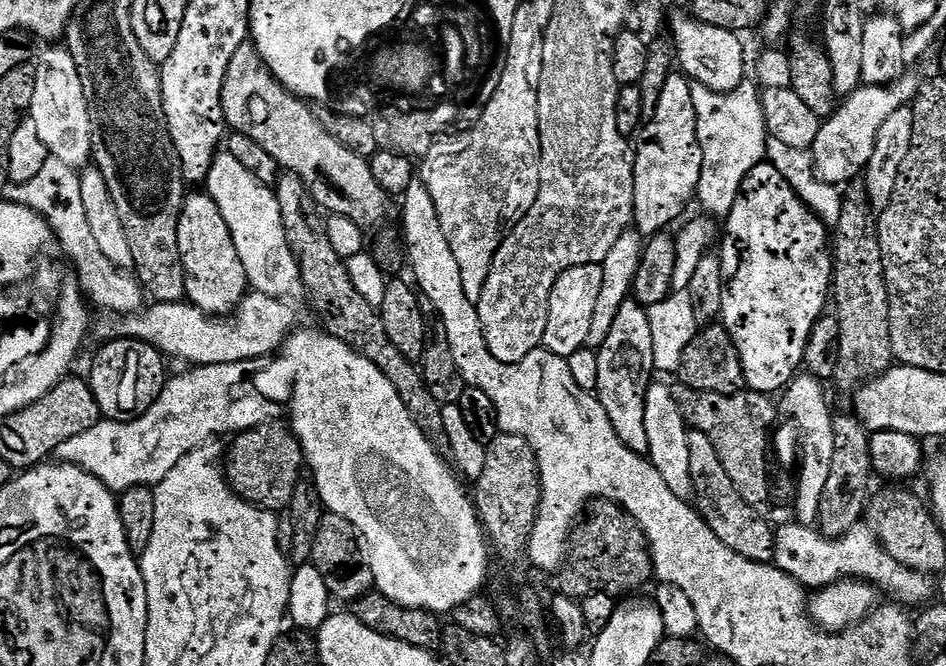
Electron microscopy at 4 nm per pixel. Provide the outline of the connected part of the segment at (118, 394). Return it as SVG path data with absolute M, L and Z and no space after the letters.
M112 338L92 360L90 383L101 413L107 419L122 421L136 420L142 414L146 414L146 410L154 406L164 389L164 363L166 360L160 349L146 343L145 340Z

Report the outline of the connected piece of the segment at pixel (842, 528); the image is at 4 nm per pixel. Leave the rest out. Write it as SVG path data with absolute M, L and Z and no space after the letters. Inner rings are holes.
M849 414L849 416L837 415L834 418L834 440L835 452L834 459L831 463L829 481L826 482L826 487L822 492L822 501L819 503L820 519L818 521L819 531L826 537L844 537L851 535L857 528L858 522L863 514L867 513L872 489L870 484L874 481L874 473L871 464L871 433L860 421L859 417Z

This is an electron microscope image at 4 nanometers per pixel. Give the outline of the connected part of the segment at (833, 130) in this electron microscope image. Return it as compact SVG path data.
M905 74L887 87L861 86L848 95L836 111L821 123L818 138L814 138L812 143L810 151L820 179L837 186L853 183L868 167L870 154L874 154L874 144L878 142L878 130L882 130L886 118L890 118L894 110L911 105L921 83L921 77Z

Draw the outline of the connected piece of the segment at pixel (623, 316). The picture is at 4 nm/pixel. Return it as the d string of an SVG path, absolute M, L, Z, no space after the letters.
M629 298L618 310L606 342L601 344L596 356L598 358L598 382L595 395L599 396L614 426L614 434L630 450L641 454L648 451L646 436L646 394L654 382L656 363L654 362L654 334L650 334L648 308L635 298Z

